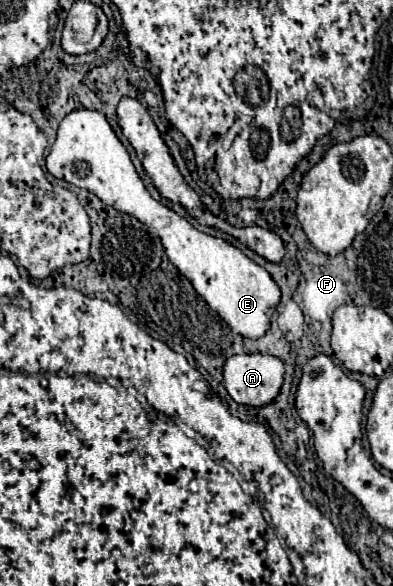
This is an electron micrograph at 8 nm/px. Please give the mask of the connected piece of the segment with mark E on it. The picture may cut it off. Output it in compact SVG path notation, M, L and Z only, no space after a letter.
M84 108L70 112L58 126L58 138L46 158L46 168L52 176L90 190L104 204L132 214L142 224L152 226L158 232L170 262L192 282L194 290L236 334L244 338L260 338L270 328L270 316L280 302L280 288L272 276L228 240L196 230L186 218L154 200L104 112Z

